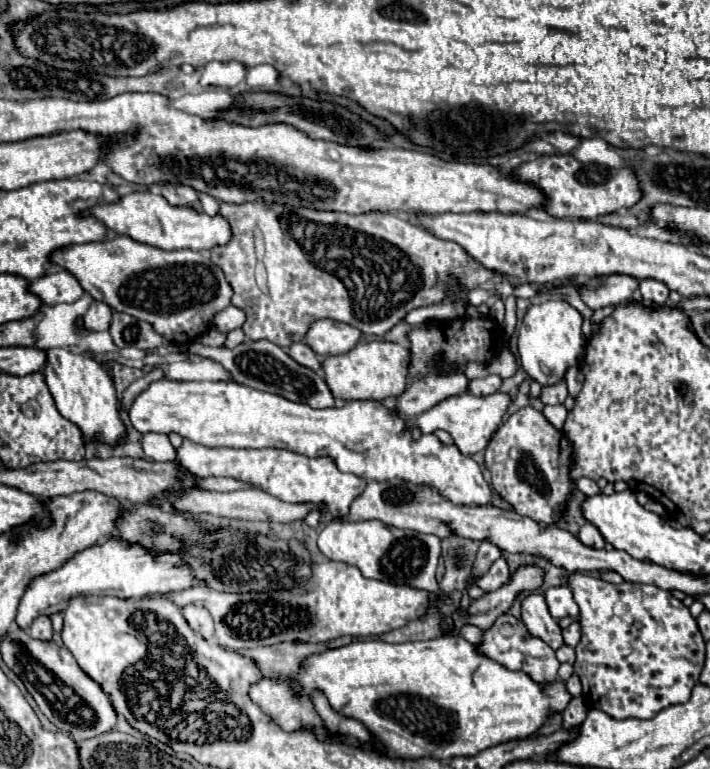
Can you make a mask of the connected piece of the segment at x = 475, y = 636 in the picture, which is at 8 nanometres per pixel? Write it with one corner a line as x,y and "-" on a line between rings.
470,624
460,629
459,635
472,644
479,644
483,640
482,630

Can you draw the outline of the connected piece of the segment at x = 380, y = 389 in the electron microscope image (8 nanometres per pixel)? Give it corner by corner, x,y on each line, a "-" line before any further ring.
383,340
359,342
353,350
337,356
327,356
321,362
325,372
325,382
333,392
333,398
343,400
385,400
391,396
399,396
407,384
407,368
409,368
409,350

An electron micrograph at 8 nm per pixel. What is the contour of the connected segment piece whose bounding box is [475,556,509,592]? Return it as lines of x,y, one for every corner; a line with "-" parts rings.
501,556
499,560
493,562
493,566
487,570
487,574
481,576
475,584
485,592
493,592
499,586
503,586
507,580
509,580
509,566
507,566
507,560

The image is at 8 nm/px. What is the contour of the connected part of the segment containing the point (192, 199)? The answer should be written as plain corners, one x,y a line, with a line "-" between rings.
161,184
161,196
165,200
169,200
169,204
173,206
191,206
201,210
201,202
199,202
199,194
183,184

